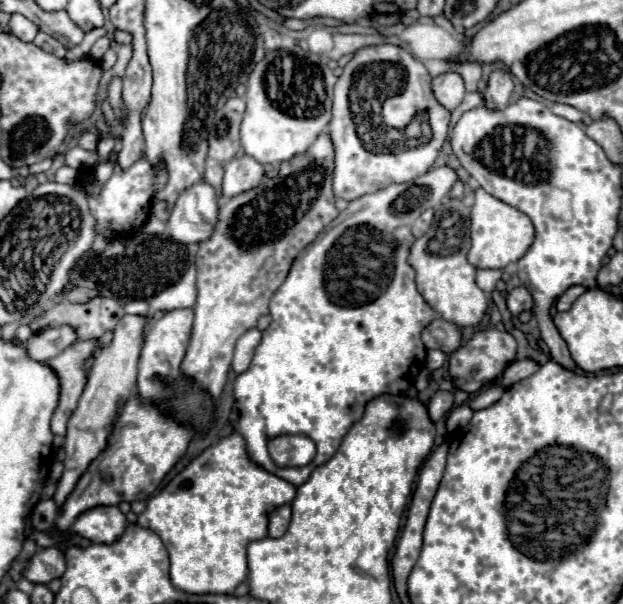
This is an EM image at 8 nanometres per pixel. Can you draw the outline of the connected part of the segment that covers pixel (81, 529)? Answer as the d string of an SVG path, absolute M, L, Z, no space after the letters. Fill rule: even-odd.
M96 506L82 512L72 530L92 542L110 544L114 542L126 528L126 516L120 512L118 506Z

